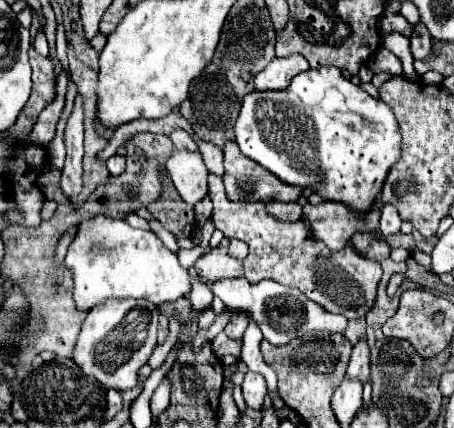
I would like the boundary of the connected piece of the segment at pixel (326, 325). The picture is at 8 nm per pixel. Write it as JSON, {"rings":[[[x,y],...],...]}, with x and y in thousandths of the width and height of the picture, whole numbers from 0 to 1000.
{"rings":[[[511,650],[511,654],[476,659],[471,668],[458,668],[458,673],[471,682],[471,692],[489,696],[498,715],[546,724],[564,748],[564,757],[573,762],[581,790],[604,808],[621,808],[643,790],[661,790],[665,780],[678,780],[683,771],[758,776],[762,766],[762,743],[753,734],[718,729],[705,710],[678,701],[661,678],[639,678],[634,668],[621,668],[604,654],[577,654],[568,664],[551,664],[542,659],[542,650]]]}

